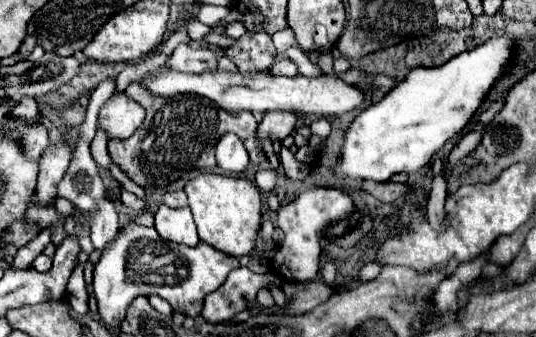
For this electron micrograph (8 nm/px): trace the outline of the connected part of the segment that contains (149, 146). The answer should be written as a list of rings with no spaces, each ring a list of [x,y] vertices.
[[[130,84],[124,92],[130,100],[138,102],[146,110],[146,118],[142,126],[126,140],[110,140],[108,150],[110,158],[124,170],[128,176],[140,186],[160,188],[174,180],[178,180],[188,170],[210,170],[216,166],[214,148],[216,142],[226,132],[240,132],[240,140],[244,142],[246,150],[250,152],[252,162],[260,164],[266,160],[266,154],[260,152],[254,130],[258,126],[256,118],[250,112],[236,112],[236,116],[228,116],[222,108],[212,104],[212,100],[202,96],[148,96],[148,92],[140,92],[136,84]]]

